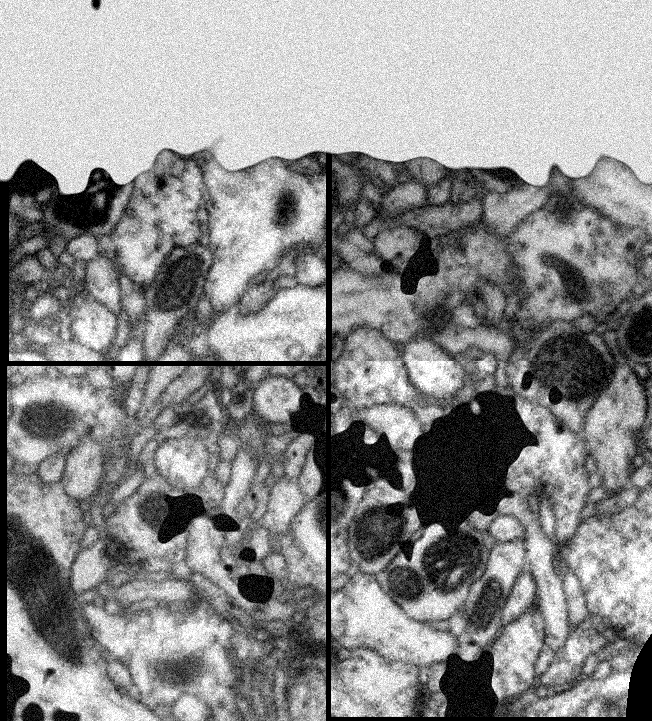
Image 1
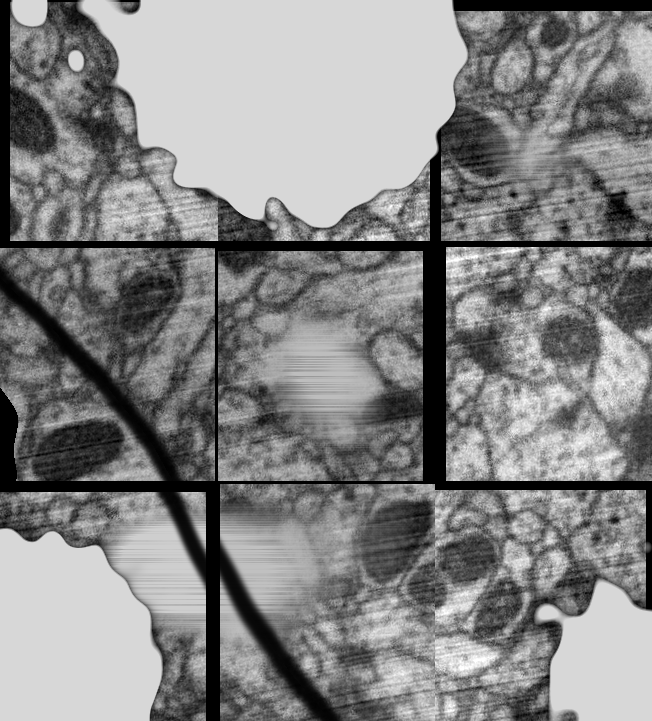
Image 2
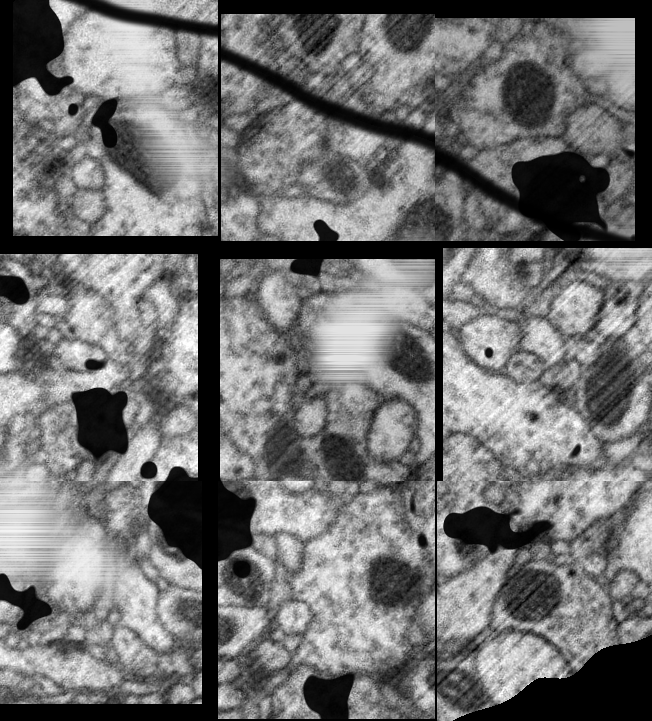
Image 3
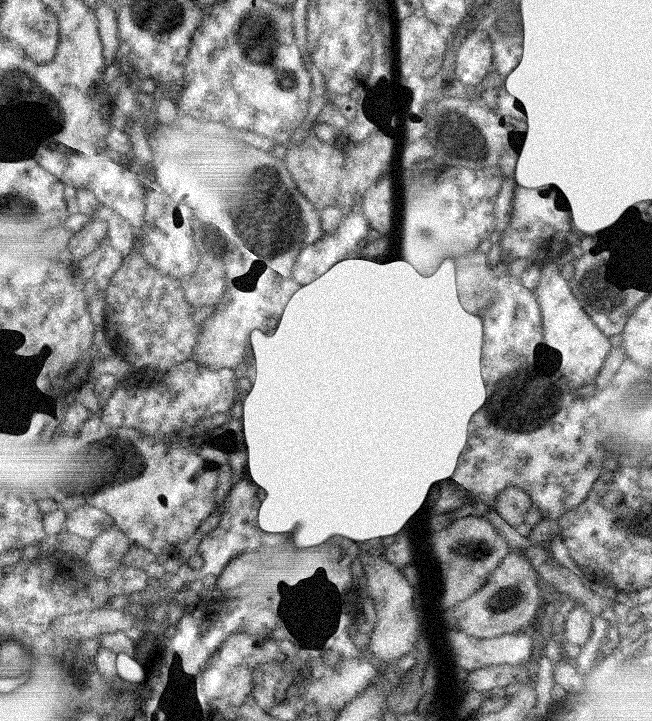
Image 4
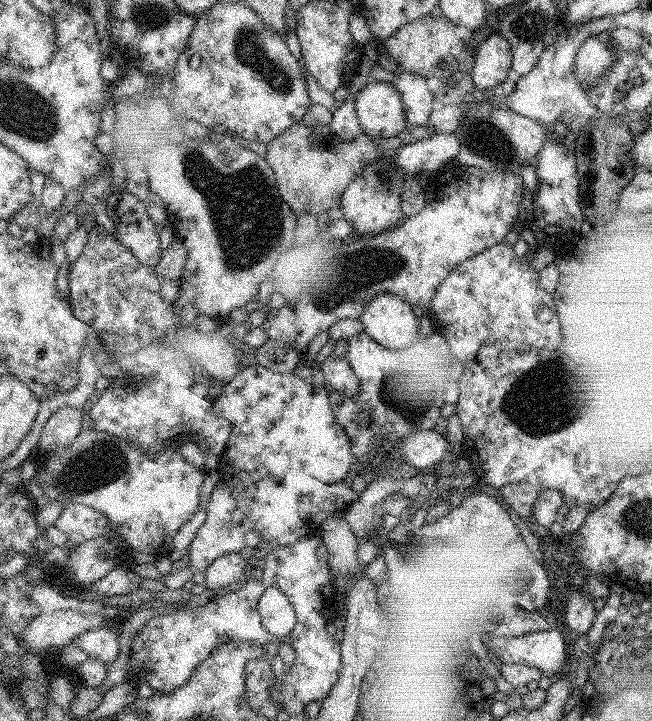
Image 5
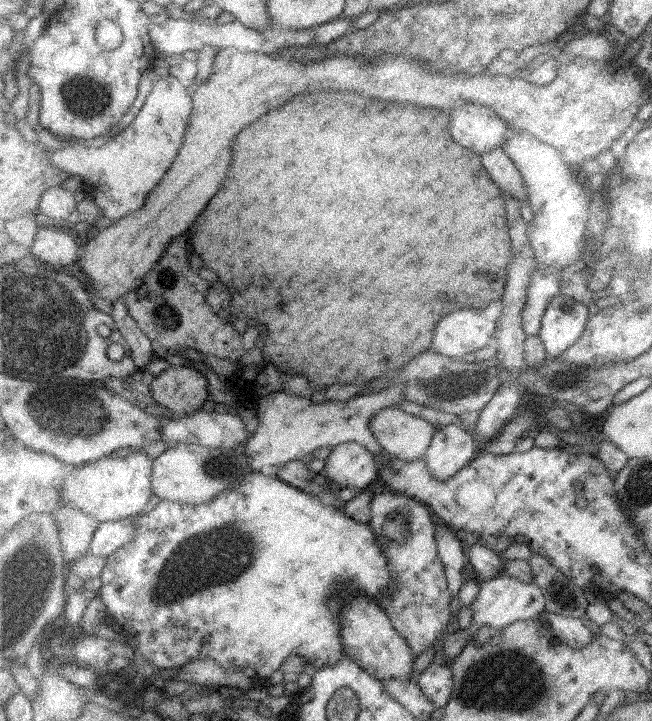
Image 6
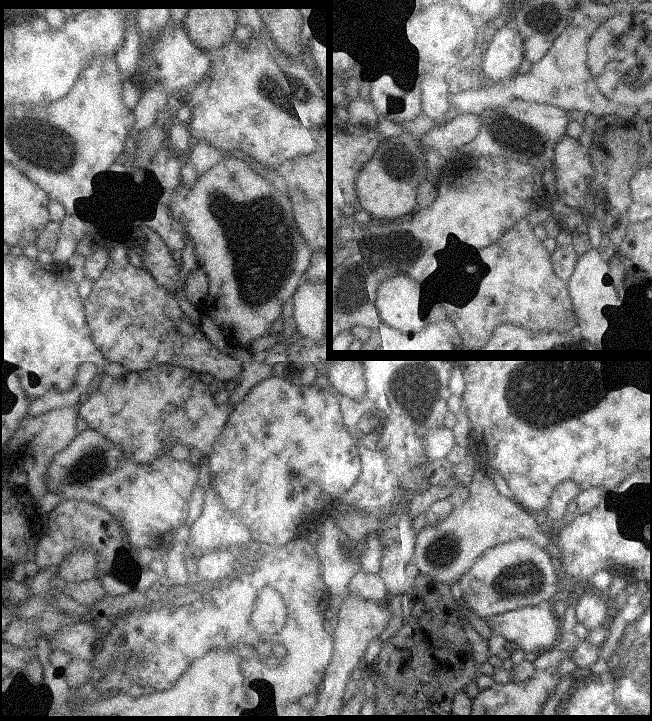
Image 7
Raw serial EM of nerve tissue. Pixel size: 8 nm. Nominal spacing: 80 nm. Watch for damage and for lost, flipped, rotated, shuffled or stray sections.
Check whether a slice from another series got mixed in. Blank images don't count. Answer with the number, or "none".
6

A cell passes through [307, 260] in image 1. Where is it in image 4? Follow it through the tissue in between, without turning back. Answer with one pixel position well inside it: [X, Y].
[315, 264]

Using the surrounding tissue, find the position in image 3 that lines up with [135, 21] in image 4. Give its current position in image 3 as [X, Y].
[510, 81]

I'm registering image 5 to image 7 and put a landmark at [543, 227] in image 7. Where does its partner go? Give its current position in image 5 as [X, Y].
[527, 241]

